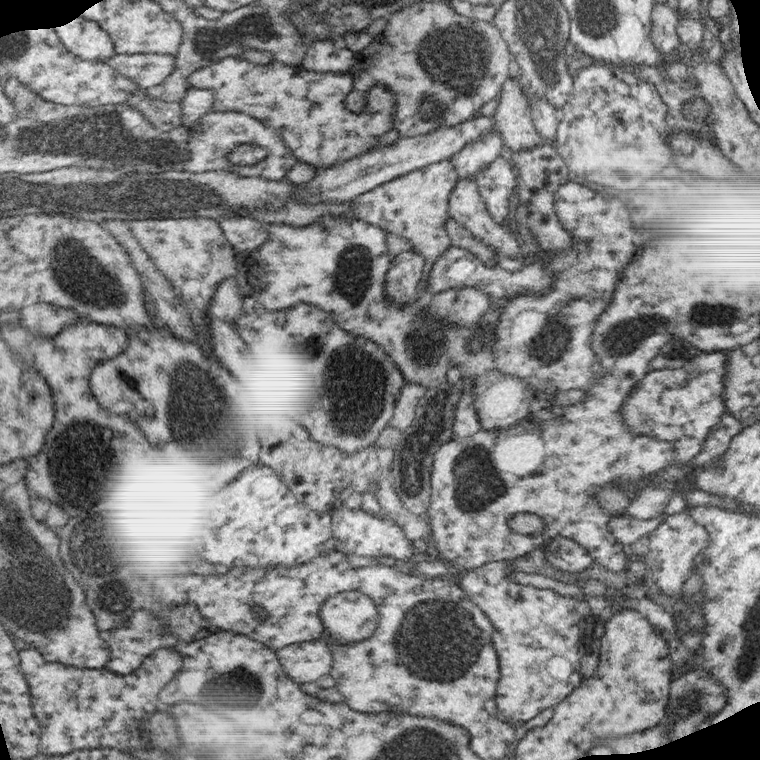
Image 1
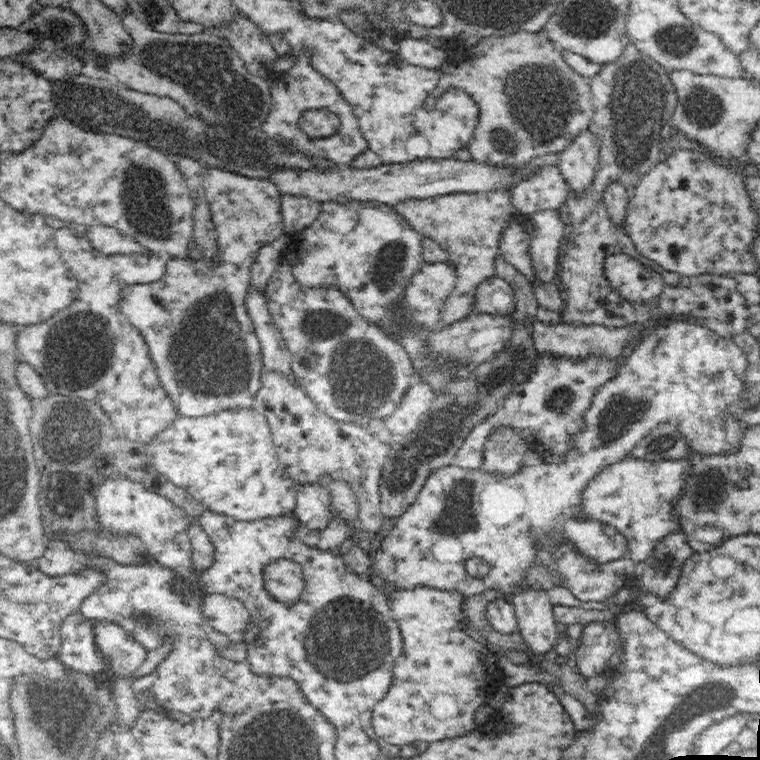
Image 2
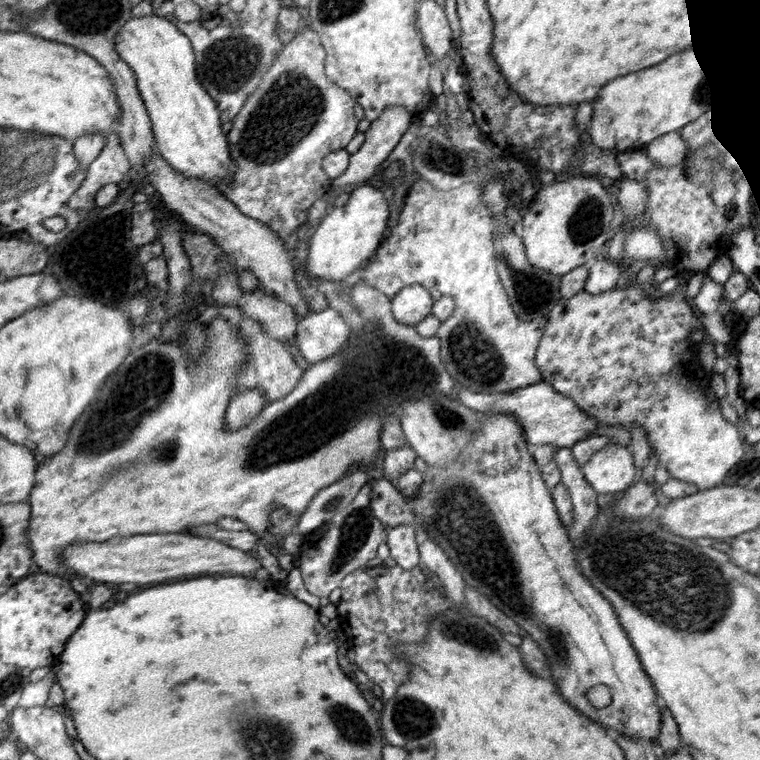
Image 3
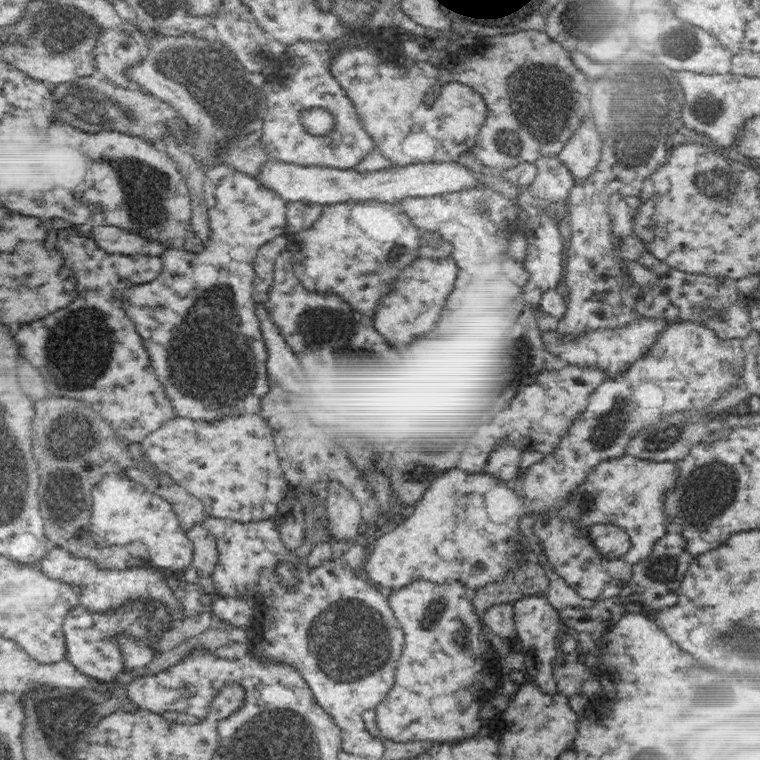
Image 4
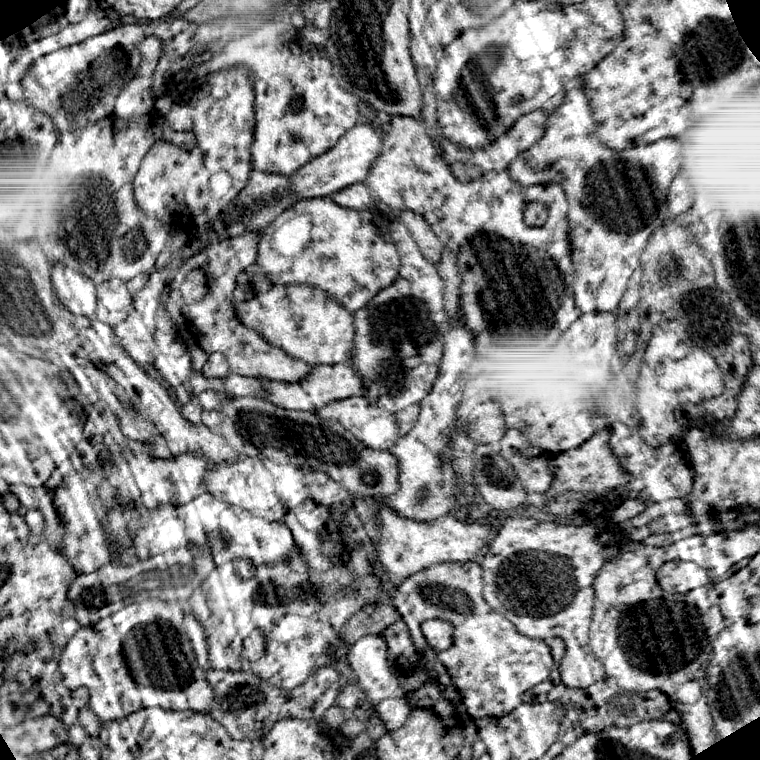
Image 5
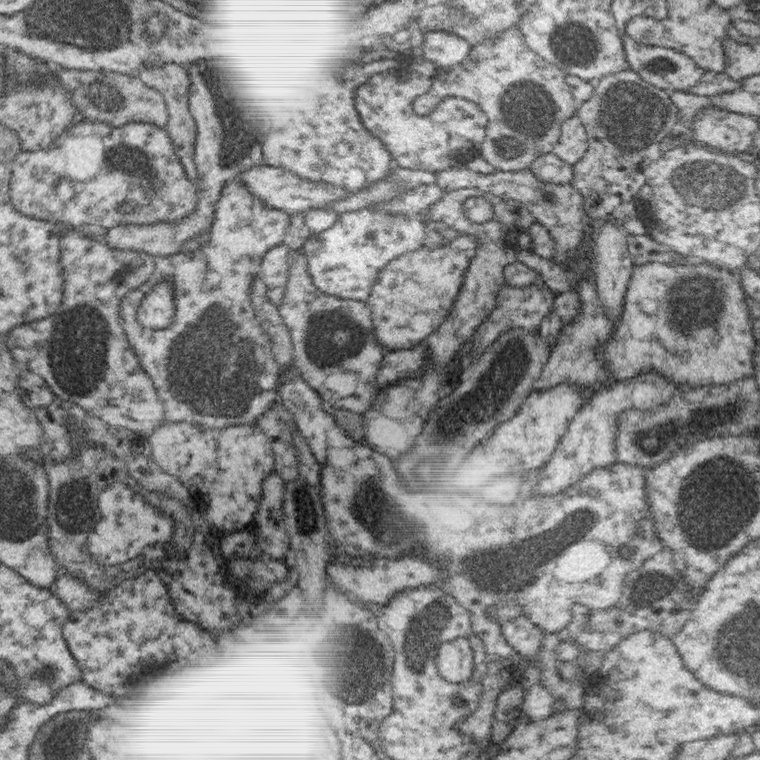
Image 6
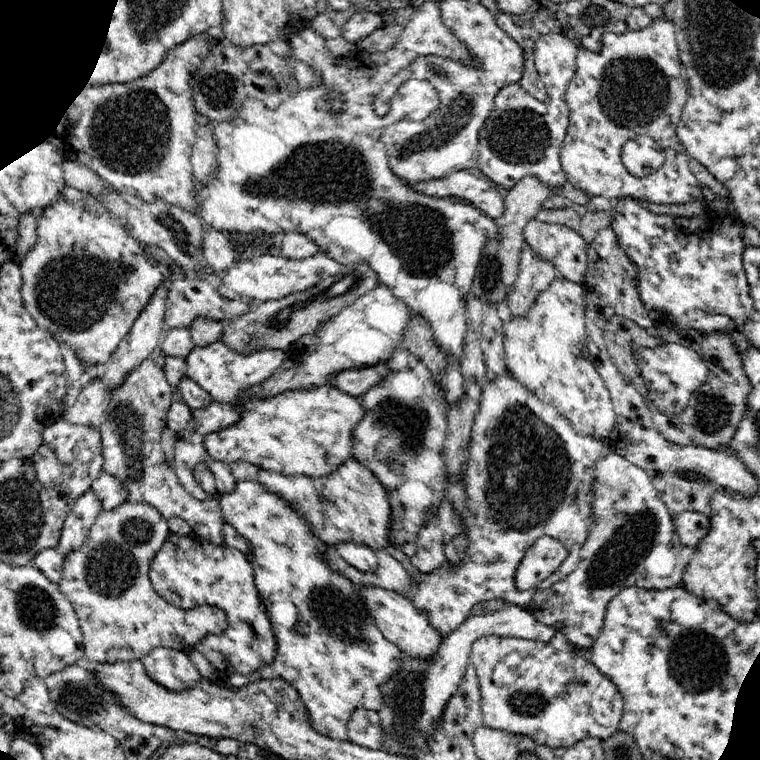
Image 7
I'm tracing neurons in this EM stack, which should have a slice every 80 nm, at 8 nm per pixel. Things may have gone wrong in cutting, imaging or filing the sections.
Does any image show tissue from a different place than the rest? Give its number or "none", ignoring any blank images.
3

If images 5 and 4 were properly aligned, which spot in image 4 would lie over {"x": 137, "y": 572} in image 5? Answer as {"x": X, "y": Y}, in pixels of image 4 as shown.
{"x": 694, "y": 410}

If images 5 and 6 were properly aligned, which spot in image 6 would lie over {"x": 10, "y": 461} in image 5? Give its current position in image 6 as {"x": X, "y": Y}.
{"x": 740, "y": 235}

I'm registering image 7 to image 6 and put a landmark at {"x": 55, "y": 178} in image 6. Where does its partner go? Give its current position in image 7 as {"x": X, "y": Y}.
{"x": 585, "y": 706}

